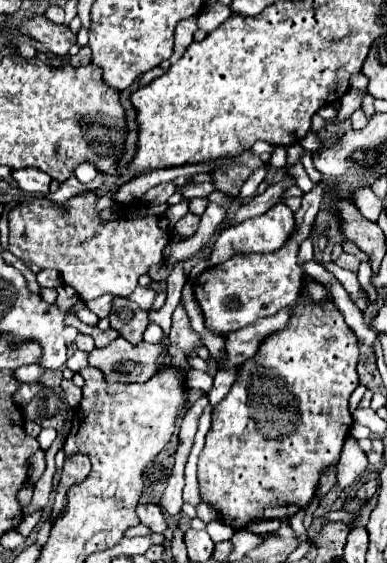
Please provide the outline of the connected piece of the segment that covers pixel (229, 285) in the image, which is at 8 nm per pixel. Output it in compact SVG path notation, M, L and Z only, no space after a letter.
M321 180L301 198L301 208L295 212L299 230L295 232L295 238L291 238L277 252L235 254L231 260L205 270L201 278L195 280L195 300L201 304L201 312L209 328L215 332L235 332L243 326L251 326L251 322L257 322L259 318L279 312L283 306L289 306L299 298L303 288L303 272L297 264L297 250L309 236L319 206L329 192L331 186Z

